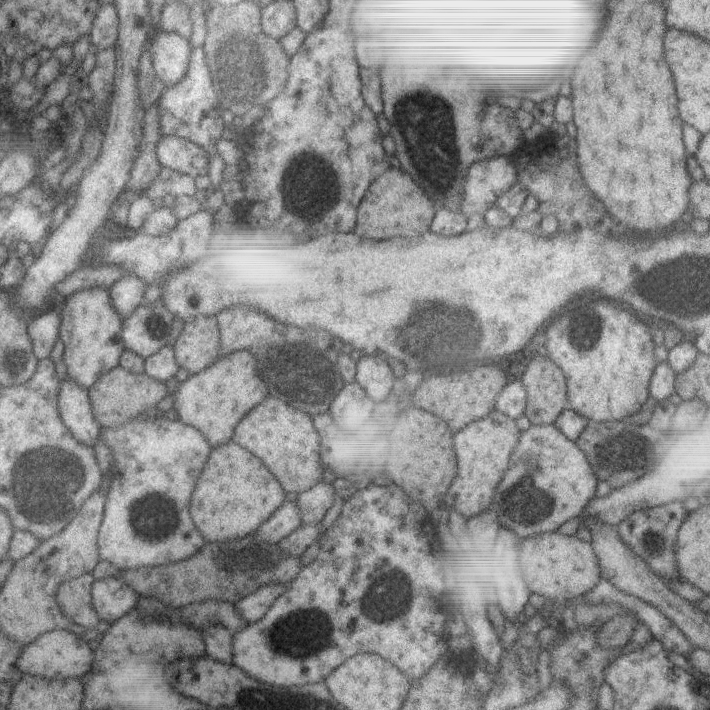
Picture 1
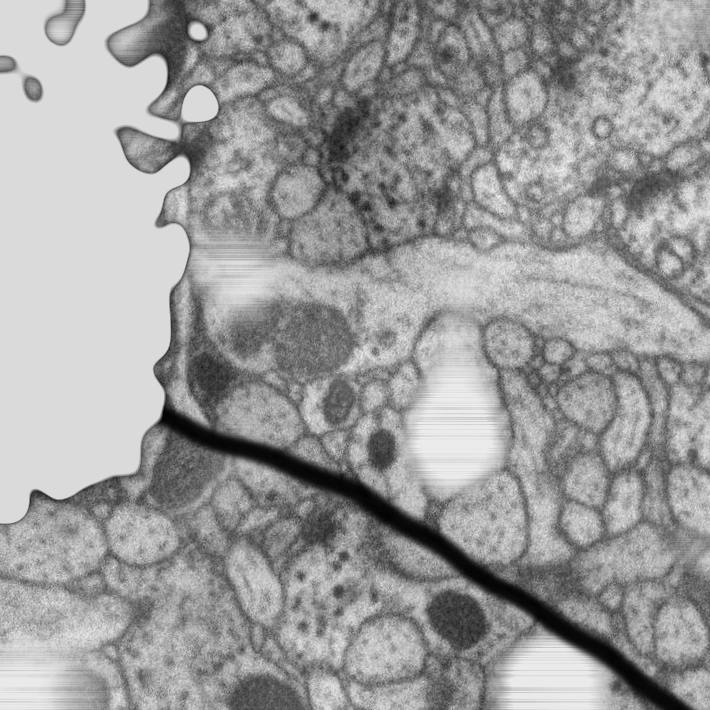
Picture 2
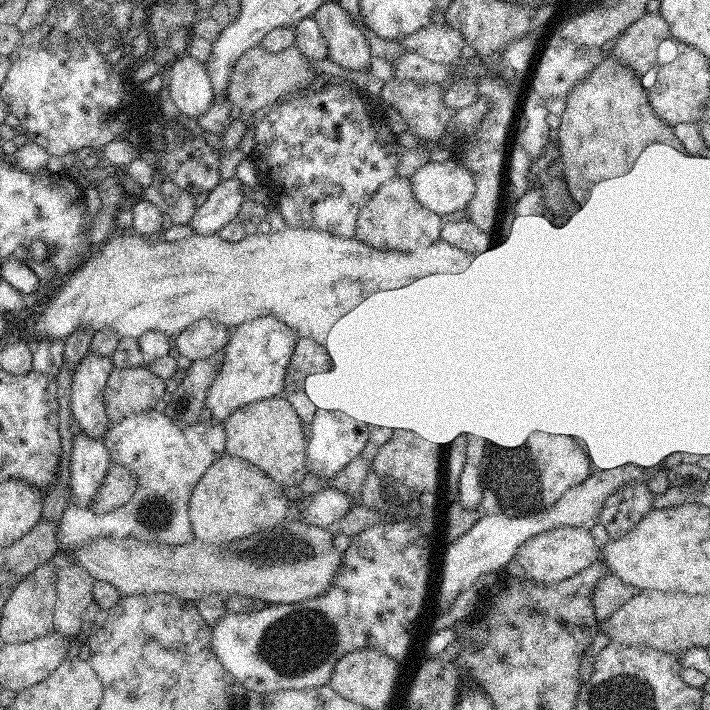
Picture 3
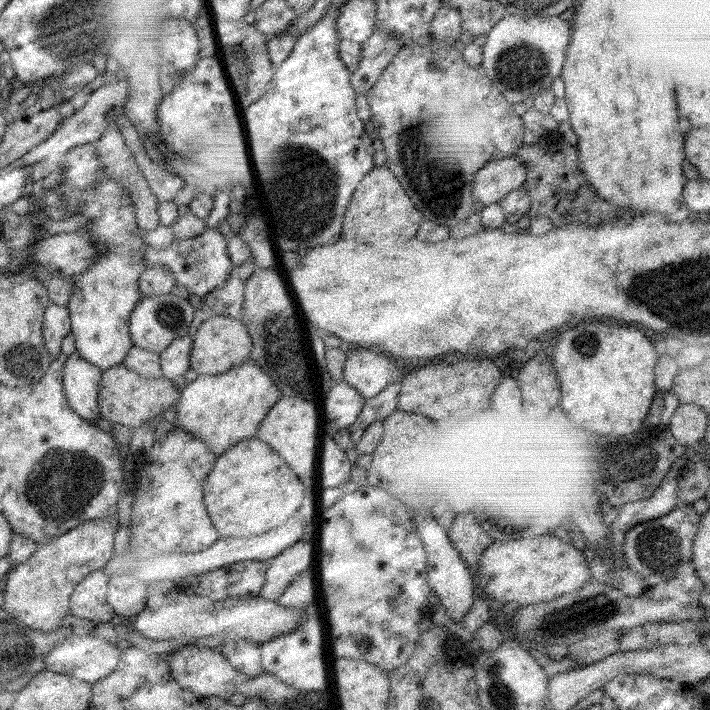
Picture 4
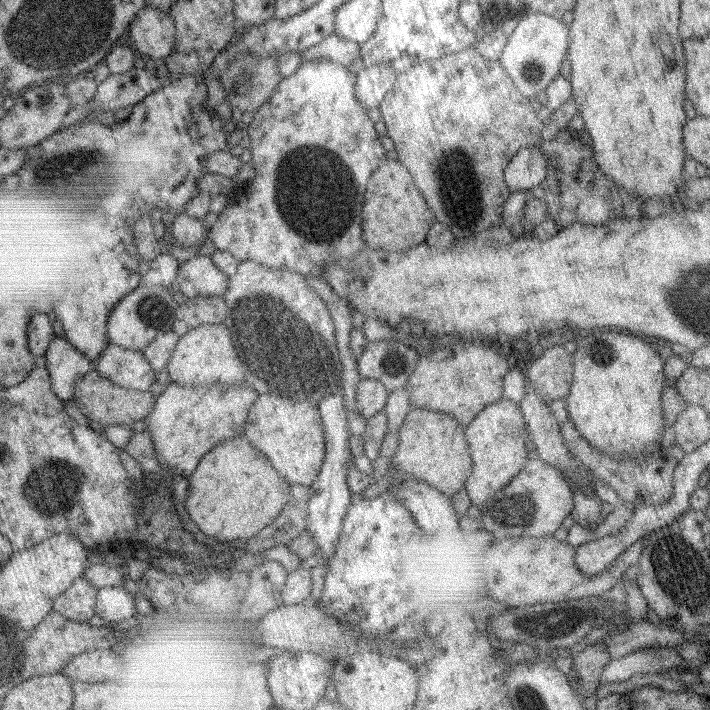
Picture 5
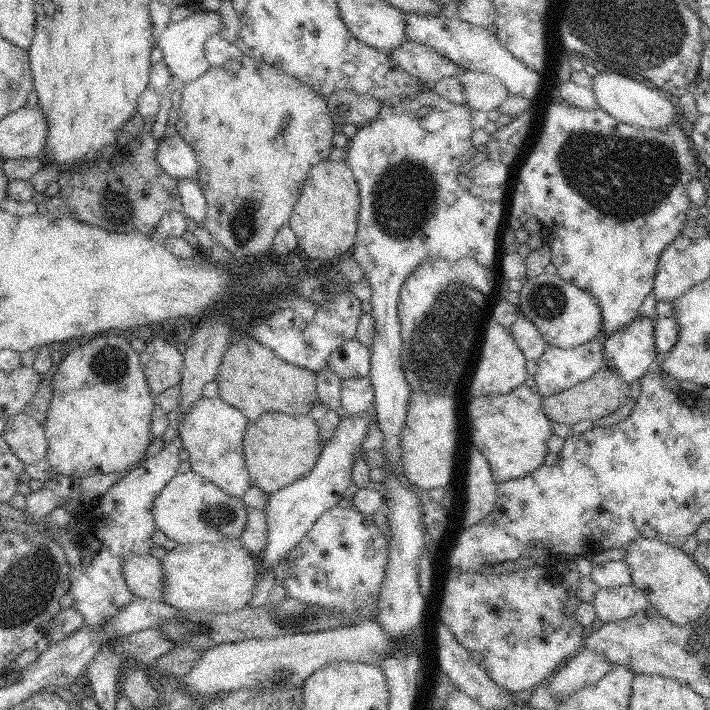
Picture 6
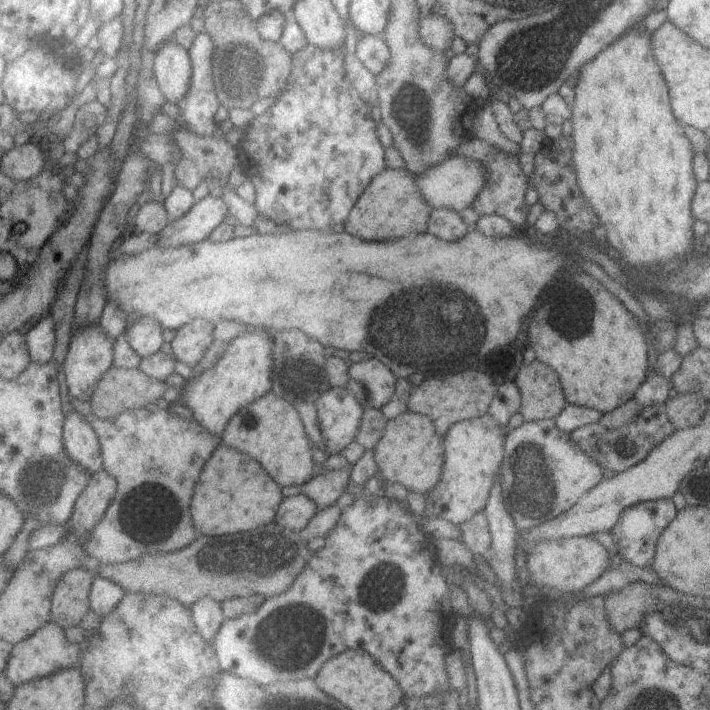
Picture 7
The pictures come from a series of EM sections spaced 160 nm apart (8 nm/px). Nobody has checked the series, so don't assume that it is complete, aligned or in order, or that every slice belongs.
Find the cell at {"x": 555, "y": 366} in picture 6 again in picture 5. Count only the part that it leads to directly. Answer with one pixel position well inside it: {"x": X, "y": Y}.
{"x": 128, "y": 369}

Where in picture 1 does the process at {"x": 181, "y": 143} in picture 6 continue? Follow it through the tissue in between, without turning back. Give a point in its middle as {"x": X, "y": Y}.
{"x": 486, "y": 180}

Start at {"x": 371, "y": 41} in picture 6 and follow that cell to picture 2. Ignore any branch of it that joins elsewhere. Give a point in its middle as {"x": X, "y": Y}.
{"x": 325, "y": 9}

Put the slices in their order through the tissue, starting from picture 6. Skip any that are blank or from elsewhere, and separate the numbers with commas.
6, 5, 4, 1, 7, 3, 2

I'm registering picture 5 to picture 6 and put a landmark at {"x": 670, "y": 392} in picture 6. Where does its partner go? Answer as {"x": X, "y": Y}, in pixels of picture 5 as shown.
{"x": 25, "y": 395}

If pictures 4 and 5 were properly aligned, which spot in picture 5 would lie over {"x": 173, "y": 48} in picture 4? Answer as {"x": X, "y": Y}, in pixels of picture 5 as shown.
{"x": 158, "y": 51}

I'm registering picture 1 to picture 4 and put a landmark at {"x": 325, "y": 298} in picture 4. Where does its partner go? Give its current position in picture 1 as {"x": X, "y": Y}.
{"x": 343, "y": 295}

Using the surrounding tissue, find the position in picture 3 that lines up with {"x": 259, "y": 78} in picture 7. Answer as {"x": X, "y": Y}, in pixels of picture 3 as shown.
{"x": 274, "y": 82}

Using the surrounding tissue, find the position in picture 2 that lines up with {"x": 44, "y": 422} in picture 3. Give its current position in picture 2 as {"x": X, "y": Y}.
{"x": 670, "y": 426}

